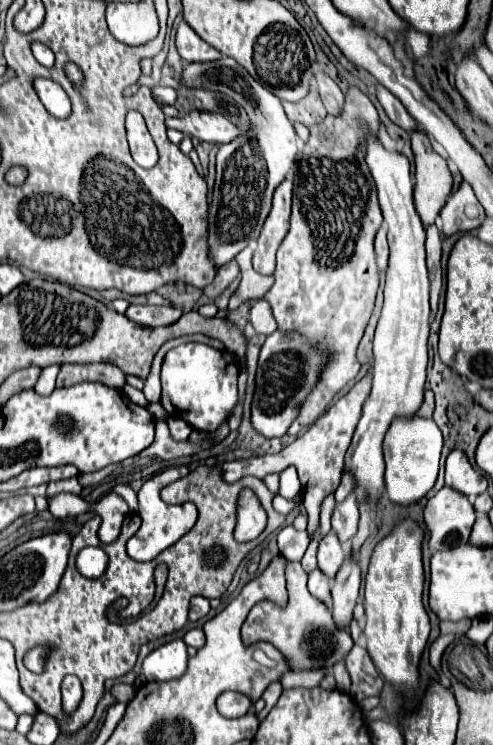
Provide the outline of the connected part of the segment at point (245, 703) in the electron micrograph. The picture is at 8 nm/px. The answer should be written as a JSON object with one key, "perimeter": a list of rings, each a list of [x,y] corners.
{"perimeter":[[[237,691],[221,693],[219,699],[217,699],[217,709],[219,709],[219,713],[225,715],[225,717],[241,717],[241,715],[245,715],[251,707],[253,707],[253,701],[251,701],[247,695],[237,693]]]}

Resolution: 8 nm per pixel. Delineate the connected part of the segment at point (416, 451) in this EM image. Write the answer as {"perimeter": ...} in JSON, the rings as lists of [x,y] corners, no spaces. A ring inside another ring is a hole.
{"perimeter":[[[413,417],[395,419],[383,441],[385,455],[385,495],[397,505],[413,505],[423,499],[435,485],[439,473],[439,457],[443,447],[443,435],[433,419]]]}

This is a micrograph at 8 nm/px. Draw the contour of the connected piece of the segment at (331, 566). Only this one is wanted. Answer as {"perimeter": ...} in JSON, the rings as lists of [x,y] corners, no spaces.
{"perimeter":[[[329,533],[321,543],[319,543],[319,553],[317,553],[317,559],[319,559],[319,569],[333,581],[337,571],[341,569],[341,565],[345,563],[347,559],[347,553],[343,551],[339,539]]]}

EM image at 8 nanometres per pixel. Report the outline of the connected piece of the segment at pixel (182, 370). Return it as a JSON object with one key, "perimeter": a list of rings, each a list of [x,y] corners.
{"perimeter":[[[185,343],[171,349],[161,367],[163,395],[161,405],[169,415],[187,421],[193,429],[213,433],[229,421],[237,405],[237,359],[227,353],[213,349],[205,343]]]}

